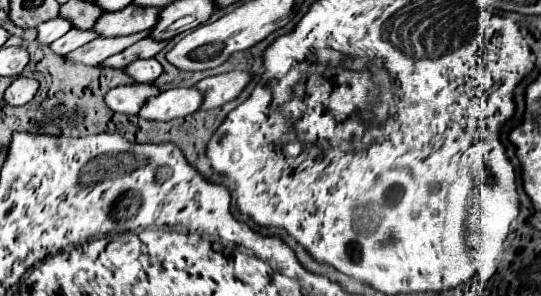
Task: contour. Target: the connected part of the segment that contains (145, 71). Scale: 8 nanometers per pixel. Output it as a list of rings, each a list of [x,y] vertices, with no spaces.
[[[141,59],[131,65],[127,65],[125,73],[135,81],[135,83],[151,83],[161,75],[161,65],[155,59]]]

